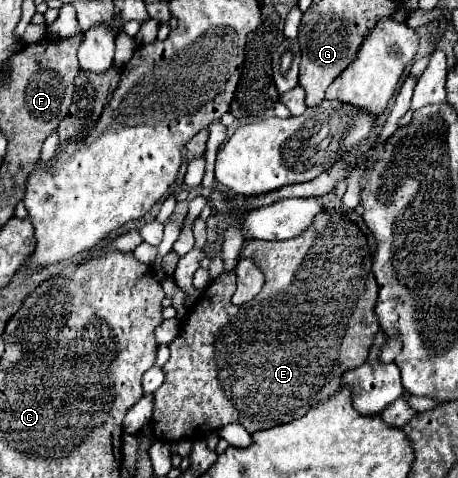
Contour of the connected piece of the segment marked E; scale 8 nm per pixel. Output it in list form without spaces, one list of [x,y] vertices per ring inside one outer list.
[[[324,211],[322,215],[316,217],[314,225],[306,229],[302,235],[282,241],[282,243],[270,243],[270,241],[256,241],[256,239],[246,239],[244,247],[240,251],[240,257],[250,257],[254,259],[256,265],[260,265],[260,271],[266,277],[264,289],[254,297],[254,301],[244,303],[244,305],[232,305],[231,298],[236,290],[235,268],[230,272],[223,272],[218,279],[214,279],[204,291],[202,297],[196,301],[196,305],[190,309],[186,319],[180,325],[178,337],[170,343],[170,359],[164,365],[164,383],[158,387],[154,393],[154,417],[152,417],[152,429],[154,437],[162,441],[180,441],[180,439],[200,439],[200,431],[218,431],[220,427],[228,423],[240,423],[246,427],[248,433],[268,429],[292,419],[302,417],[312,405],[326,401],[332,397],[336,391],[342,389],[342,375],[348,369],[354,369],[362,365],[368,359],[368,349],[372,345],[374,335],[380,331],[378,319],[374,315],[376,307],[376,297],[378,297],[378,285],[372,273],[372,255],[368,249],[366,235],[344,215],[344,213],[332,213]]]

